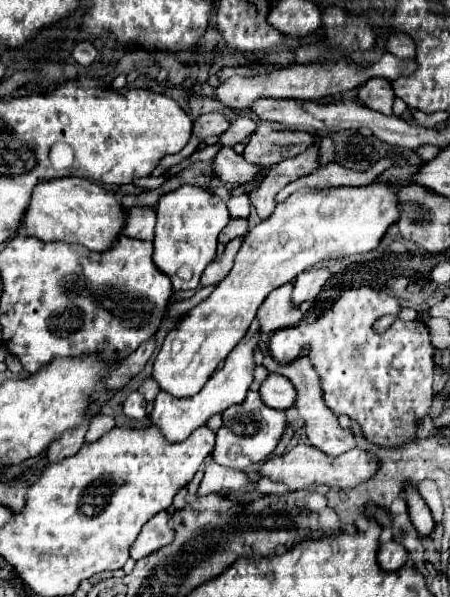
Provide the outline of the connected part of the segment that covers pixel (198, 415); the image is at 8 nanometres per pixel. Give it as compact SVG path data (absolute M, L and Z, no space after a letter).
M259 338L241 340L241 344L237 344L237 348L233 348L231 354L225 358L223 366L207 380L207 384L195 396L191 396L191 398L173 398L165 392L159 392L159 396L155 398L151 414L147 416L149 426L161 430L161 434L167 442L181 442L193 430L197 430L201 424L205 424L213 414L221 414L225 408L245 400L249 384L253 382L253 368L255 368L253 348L257 346L257 342L259 342Z

